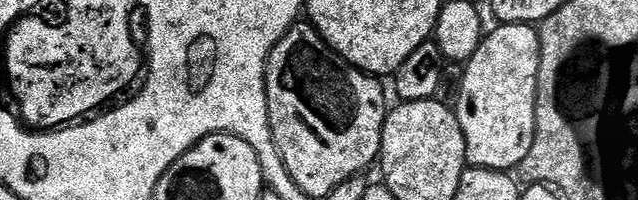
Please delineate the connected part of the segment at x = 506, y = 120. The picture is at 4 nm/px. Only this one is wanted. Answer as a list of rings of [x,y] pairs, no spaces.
[[[526,22],[496,25],[496,30],[484,37],[471,59],[462,67],[463,87],[459,90],[457,113],[463,135],[467,137],[467,160],[472,167],[485,170],[514,171],[533,148],[536,133],[535,108],[539,101],[539,69],[541,68],[541,40],[538,29]]]

